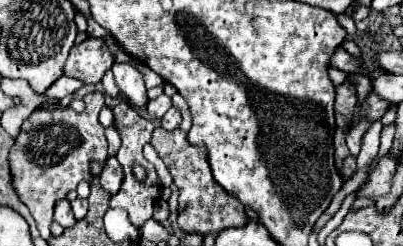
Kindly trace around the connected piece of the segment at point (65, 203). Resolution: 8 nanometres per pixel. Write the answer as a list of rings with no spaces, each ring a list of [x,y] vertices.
[[[59,200],[55,204],[55,222],[61,224],[63,228],[73,228],[75,226],[75,216],[73,216],[73,210],[71,210],[71,204],[69,200]]]

